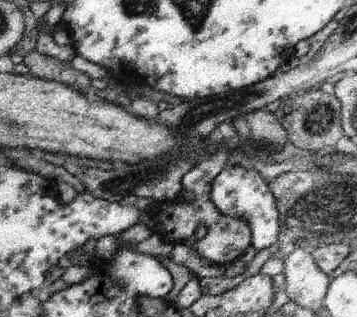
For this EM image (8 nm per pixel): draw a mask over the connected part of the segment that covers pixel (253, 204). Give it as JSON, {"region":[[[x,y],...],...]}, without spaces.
{"region":[[[240,165],[224,166],[223,170],[212,182],[212,202],[222,214],[244,218],[252,232],[253,245],[259,250],[270,248],[279,240],[280,224],[278,224],[278,210],[275,198],[266,180],[254,169],[246,170]]]}

